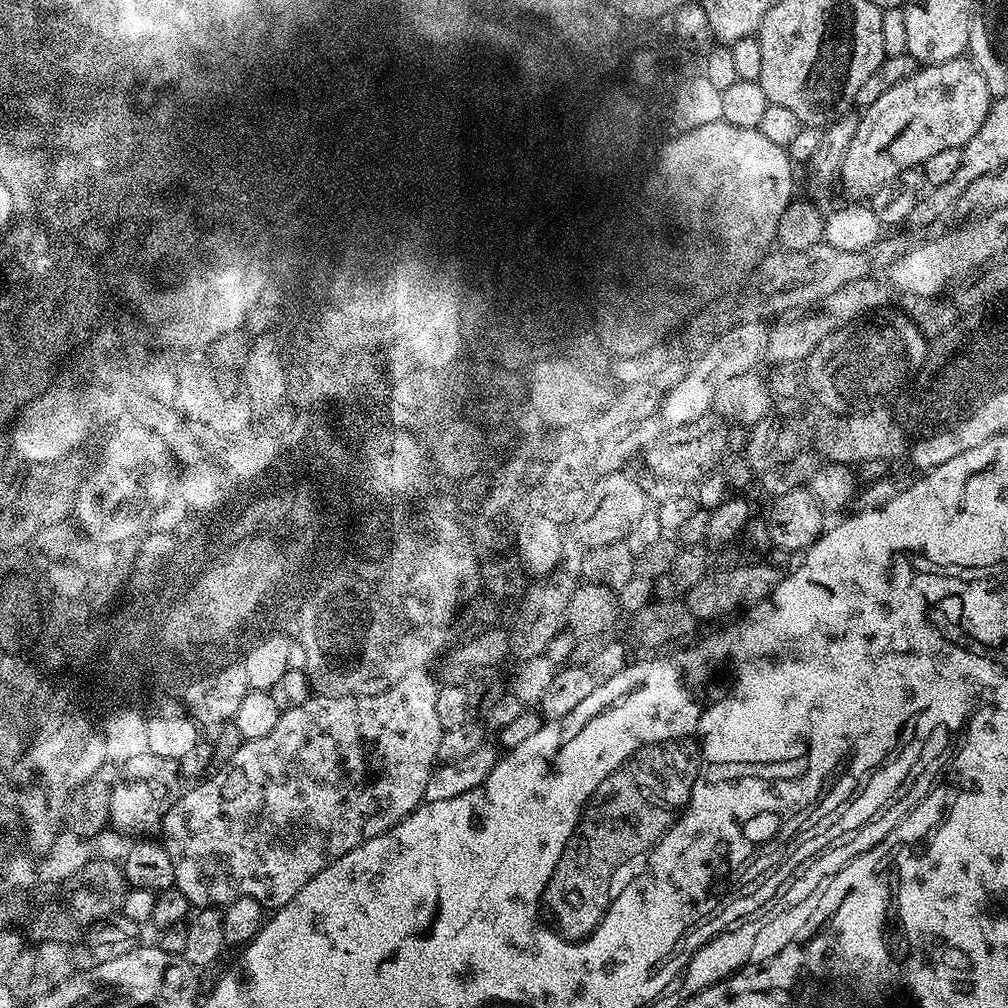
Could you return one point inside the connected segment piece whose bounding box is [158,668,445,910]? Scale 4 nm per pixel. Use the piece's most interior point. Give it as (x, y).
(338, 770)

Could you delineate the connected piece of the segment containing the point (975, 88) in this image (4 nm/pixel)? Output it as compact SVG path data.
M959 56L950 62L941 64L925 64L917 67L906 82L898 82L891 90L886 90L878 102L874 102L869 108L859 113L854 130L854 139L846 150L846 158L840 163L840 179L838 181L839 191L844 191L849 201L864 202L882 186L891 180L899 180L900 175L906 170L923 166L926 158L938 154L942 150L951 148L963 148L978 129L982 122L986 122L986 114L994 103L994 98L986 86L986 78L971 59Z

